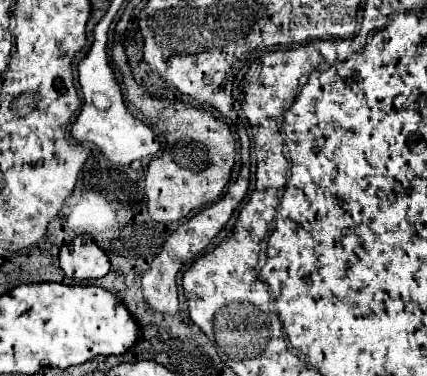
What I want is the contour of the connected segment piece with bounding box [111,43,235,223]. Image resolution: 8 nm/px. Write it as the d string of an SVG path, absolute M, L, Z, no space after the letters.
M113 43L111 53L127 87L129 105L139 109L143 117L163 133L167 143L163 155L153 159L147 169L145 191L149 199L149 215L157 223L173 223L188 216L193 209L215 203L223 195L235 167L235 139L229 125L205 109L177 99L157 99L145 93L133 79L123 43Z

